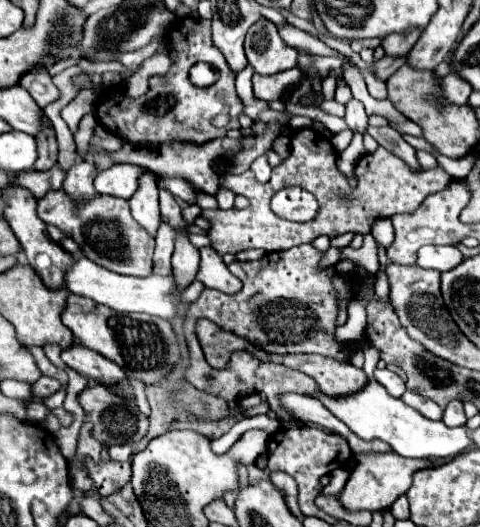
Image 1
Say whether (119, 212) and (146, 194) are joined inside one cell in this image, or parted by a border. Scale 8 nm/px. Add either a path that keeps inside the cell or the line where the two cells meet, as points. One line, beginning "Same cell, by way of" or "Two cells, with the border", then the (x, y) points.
Two cells, with the border (128, 200), (130, 212), (134, 220), (137, 220), (138, 224), (146, 228), (152, 236), (155, 236)

